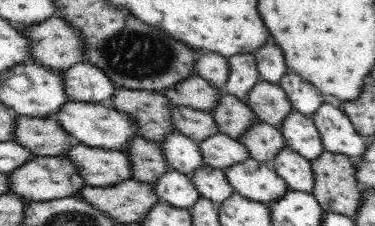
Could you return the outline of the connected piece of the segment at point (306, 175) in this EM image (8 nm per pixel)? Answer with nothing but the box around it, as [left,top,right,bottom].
[271,147,314,194]

